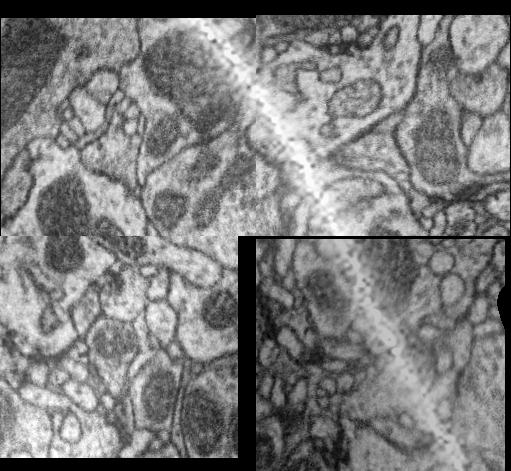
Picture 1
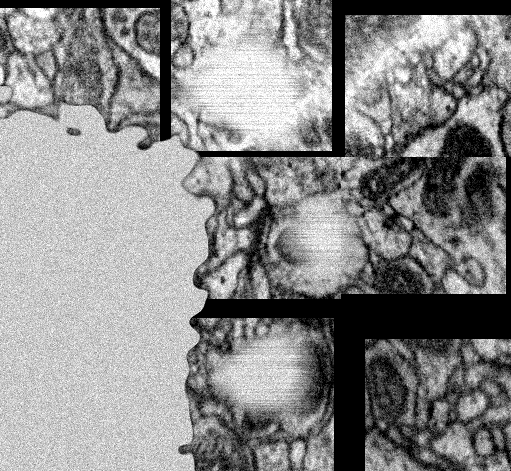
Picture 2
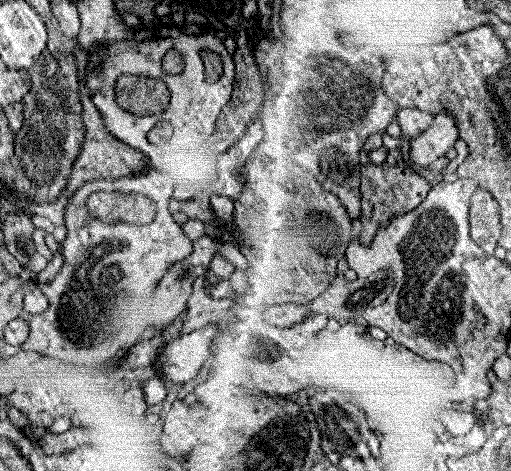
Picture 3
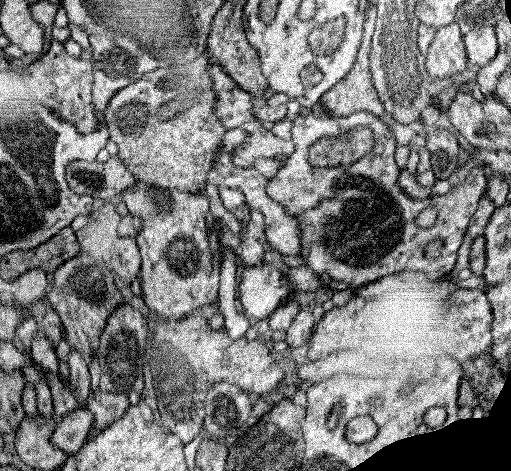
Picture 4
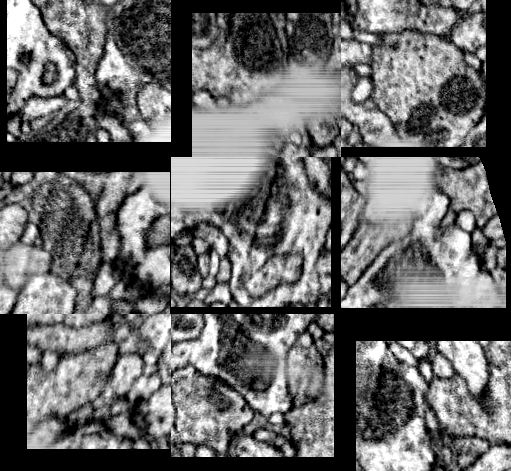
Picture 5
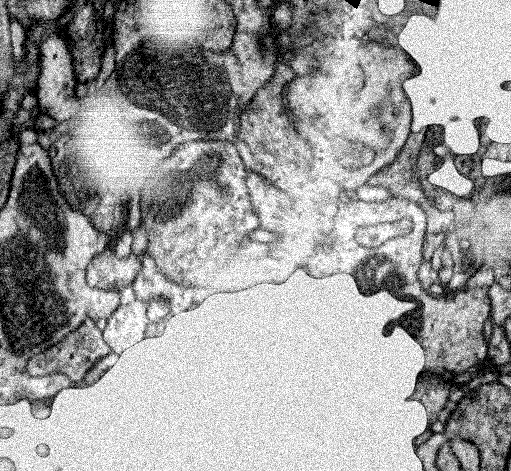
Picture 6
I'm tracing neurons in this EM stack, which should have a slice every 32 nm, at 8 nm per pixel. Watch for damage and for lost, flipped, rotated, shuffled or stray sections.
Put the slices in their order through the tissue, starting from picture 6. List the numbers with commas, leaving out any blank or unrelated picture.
6, 5, 4, 3, 2, 1

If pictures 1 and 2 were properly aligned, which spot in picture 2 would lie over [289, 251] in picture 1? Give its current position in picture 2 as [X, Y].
[233, 172]

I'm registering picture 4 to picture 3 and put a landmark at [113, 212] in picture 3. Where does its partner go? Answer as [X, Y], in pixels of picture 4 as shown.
[348, 149]

